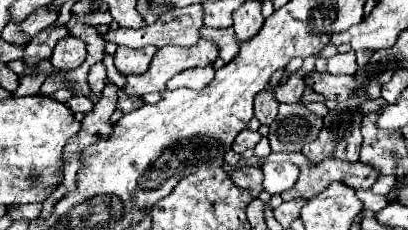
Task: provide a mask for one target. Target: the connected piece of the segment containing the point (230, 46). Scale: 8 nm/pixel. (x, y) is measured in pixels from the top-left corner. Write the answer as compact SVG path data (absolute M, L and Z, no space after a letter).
M203 26L203 30L200 30L201 38L207 38L209 42L213 42L219 50L219 56L215 60L215 68L221 68L225 66L227 62L231 62L239 50L239 42L237 38L233 36L233 28L227 28L227 30L215 30L215 28L207 28Z

